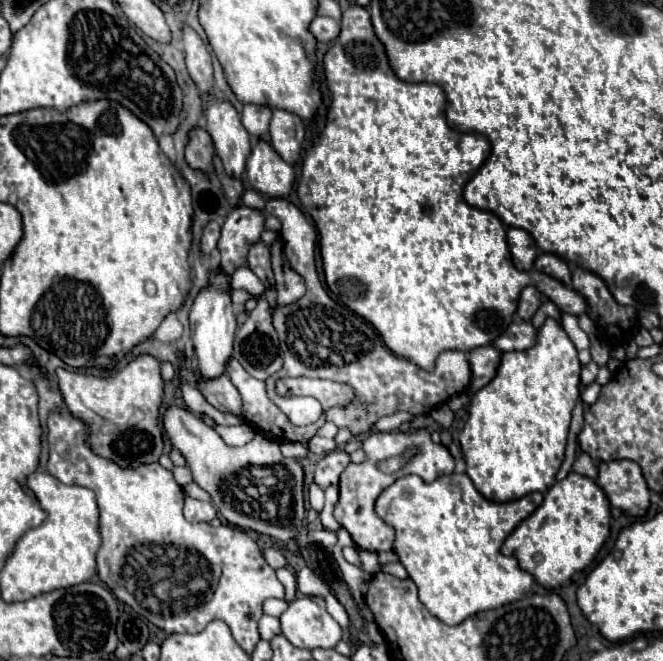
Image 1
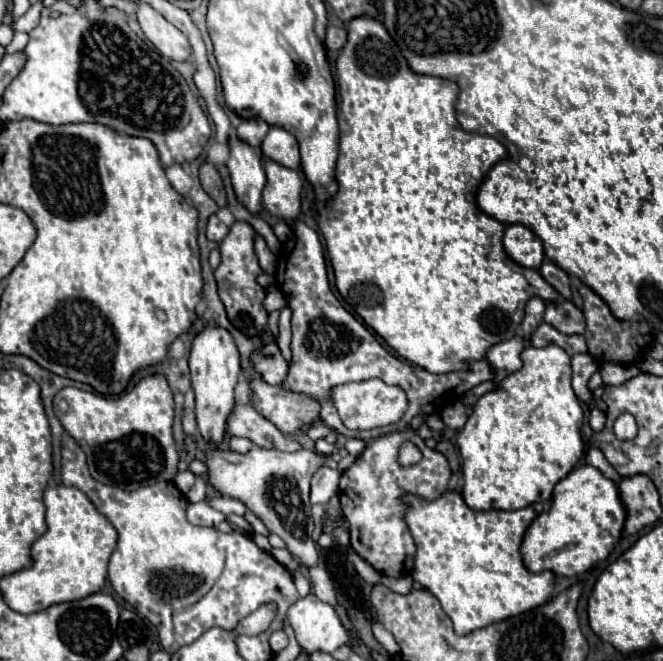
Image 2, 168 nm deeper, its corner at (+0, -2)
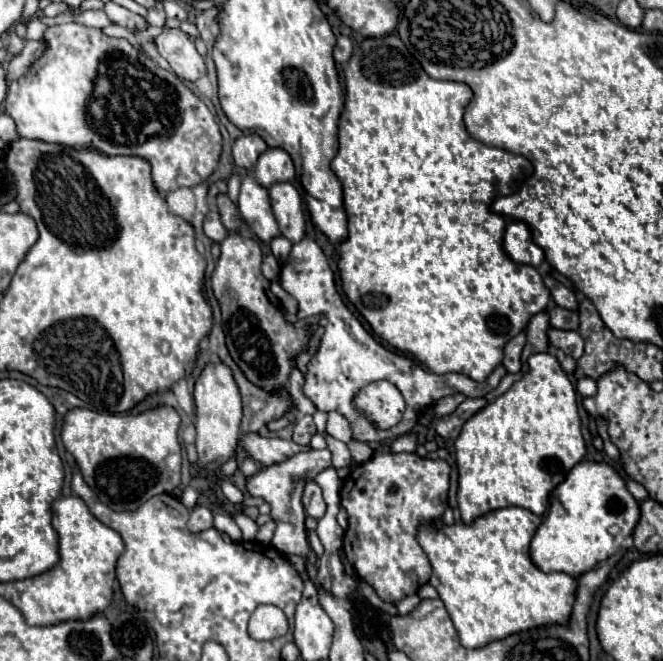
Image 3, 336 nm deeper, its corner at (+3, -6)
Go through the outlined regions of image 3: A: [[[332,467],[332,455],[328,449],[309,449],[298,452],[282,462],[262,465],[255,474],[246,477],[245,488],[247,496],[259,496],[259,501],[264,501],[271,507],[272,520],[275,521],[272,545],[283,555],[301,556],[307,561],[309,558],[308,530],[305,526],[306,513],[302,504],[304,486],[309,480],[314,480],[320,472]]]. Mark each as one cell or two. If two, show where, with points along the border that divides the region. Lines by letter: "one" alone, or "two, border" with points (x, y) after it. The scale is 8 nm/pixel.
A: one

